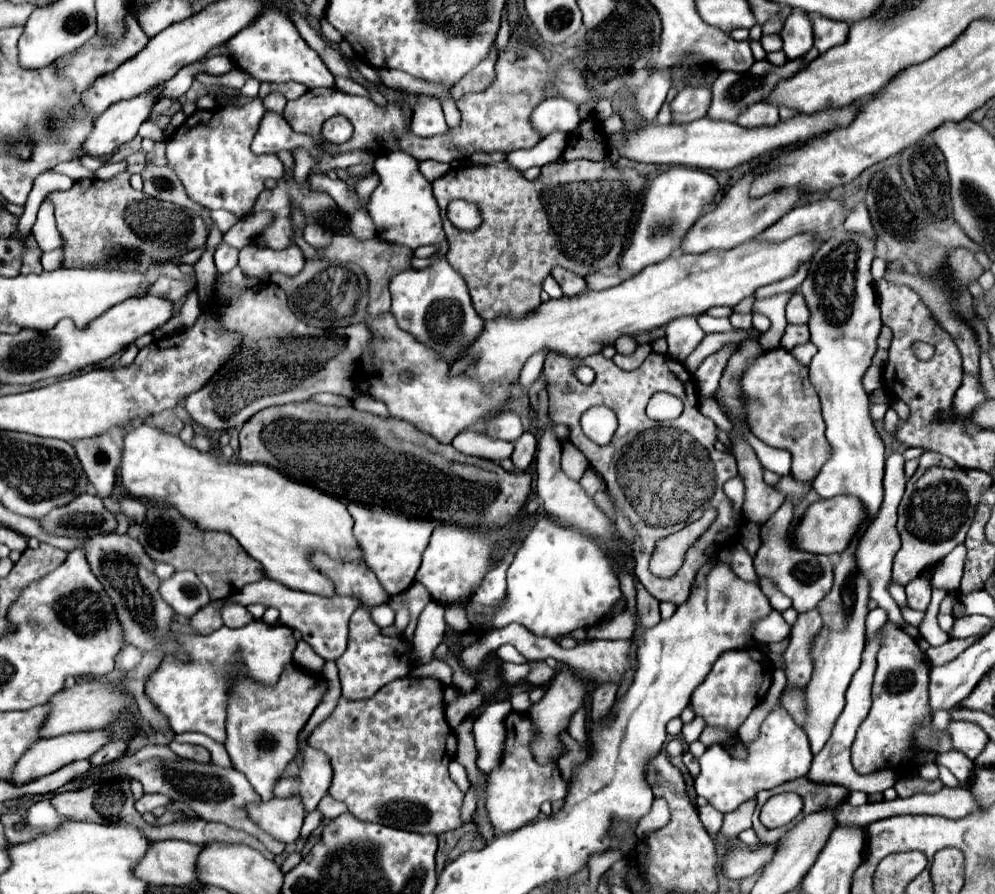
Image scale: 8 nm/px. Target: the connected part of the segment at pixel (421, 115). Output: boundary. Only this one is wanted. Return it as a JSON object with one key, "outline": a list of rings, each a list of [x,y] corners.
{"outline":[[[419,96],[413,108],[411,132],[417,136],[434,136],[448,129],[441,104],[431,96]]]}

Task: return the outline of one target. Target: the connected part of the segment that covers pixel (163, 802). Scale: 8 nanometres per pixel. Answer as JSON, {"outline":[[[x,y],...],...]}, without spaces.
{"outline":[[[145,794],[141,800],[137,800],[137,810],[143,812],[153,812],[157,806],[167,806],[171,800],[163,794]]]}

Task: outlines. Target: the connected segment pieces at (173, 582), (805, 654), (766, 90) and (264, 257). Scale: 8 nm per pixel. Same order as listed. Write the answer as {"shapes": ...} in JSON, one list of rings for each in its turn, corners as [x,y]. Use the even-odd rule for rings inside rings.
{"shapes":[[[[175,572],[169,580],[161,582],[159,592],[177,614],[187,618],[211,602],[207,588],[195,572]]],[[[817,610],[799,614],[797,624],[791,630],[791,644],[785,650],[785,676],[789,690],[803,690],[811,680],[811,640],[821,628],[821,616]]],[[[813,48],[807,56],[799,58],[799,60],[789,60],[785,66],[777,68],[773,66],[771,62],[767,60],[759,60],[755,62],[749,72],[721,72],[717,76],[717,80],[711,84],[711,94],[713,94],[713,100],[711,100],[711,106],[707,110],[707,116],[711,120],[733,120],[737,118],[747,106],[755,104],[755,102],[761,102],[765,100],[773,90],[775,86],[781,82],[781,80],[787,80],[791,76],[795,76],[799,70],[803,70],[811,60],[815,60],[819,56],[819,50]]],[[[291,244],[285,250],[271,250],[271,248],[255,248],[255,246],[245,246],[239,252],[239,268],[251,276],[259,278],[263,274],[299,274],[301,268],[305,266],[305,256],[303,252]]]]}

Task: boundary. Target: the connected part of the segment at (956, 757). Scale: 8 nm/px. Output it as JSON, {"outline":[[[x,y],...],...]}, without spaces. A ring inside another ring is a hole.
{"outline":[[[961,752],[941,754],[941,756],[937,756],[937,762],[947,766],[953,772],[953,776],[961,782],[961,786],[967,786],[967,780],[971,780],[971,772],[973,772],[975,764],[967,756],[963,756]]]}

